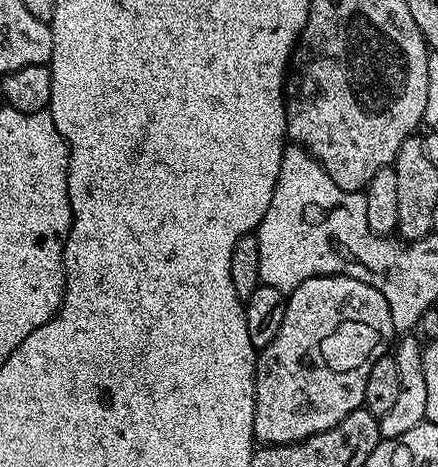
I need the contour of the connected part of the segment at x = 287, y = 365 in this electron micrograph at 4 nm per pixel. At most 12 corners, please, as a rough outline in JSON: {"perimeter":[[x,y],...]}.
{"perimeter":[[312,277],[257,354],[254,438],[293,445],[364,406],[390,352],[375,287]]}

